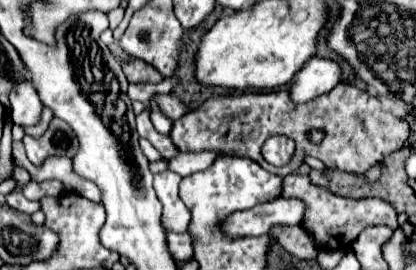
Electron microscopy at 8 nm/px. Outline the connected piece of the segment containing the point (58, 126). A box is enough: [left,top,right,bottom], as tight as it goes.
[22,119,78,165]

